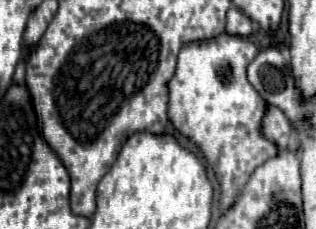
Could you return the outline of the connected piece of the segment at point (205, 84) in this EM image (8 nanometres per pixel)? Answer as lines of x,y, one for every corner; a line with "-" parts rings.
226,34
188,42
180,48
176,72
168,82
168,116
180,134
202,148
216,172
222,188
220,210
228,210
240,196
250,174
278,152
278,148
260,134
266,102
246,78
246,68
256,54
258,48
252,42
228,38

